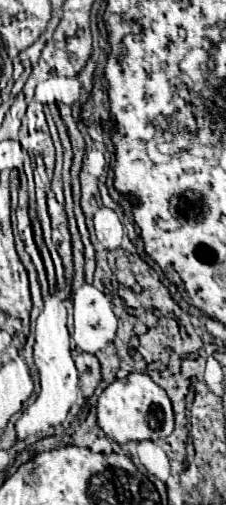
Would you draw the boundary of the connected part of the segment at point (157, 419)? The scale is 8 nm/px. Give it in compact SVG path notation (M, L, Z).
M128 374L124 380L114 380L98 398L98 426L118 444L136 440L160 440L172 434L174 430L174 414L172 404L166 392L152 382L148 374Z

